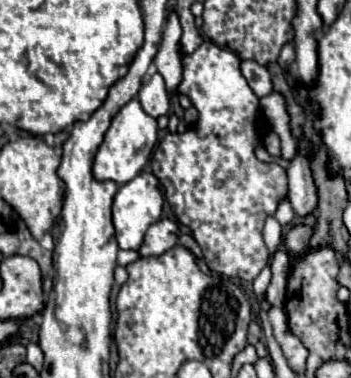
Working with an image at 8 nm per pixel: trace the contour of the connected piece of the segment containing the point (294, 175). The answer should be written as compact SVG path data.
M320 131L314 133L314 141L300 139L298 149L290 161L282 161L280 157L269 155L264 146L256 149L256 157L262 162L276 162L288 173L288 201L296 215L308 217L318 209L318 187L312 175L312 157L318 153L322 139Z

